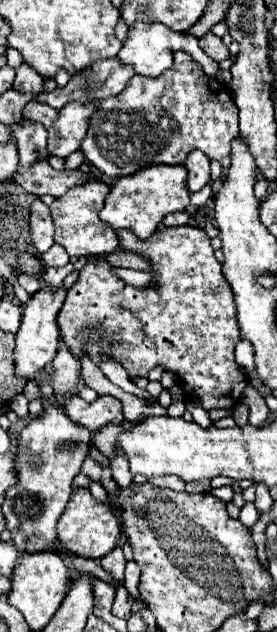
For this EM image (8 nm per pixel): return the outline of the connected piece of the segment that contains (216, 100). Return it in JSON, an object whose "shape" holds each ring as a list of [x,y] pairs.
{"shape":[[[176,52],[172,68],[164,74],[156,78],[136,74],[122,94],[106,98],[100,104],[98,112],[90,118],[82,150],[86,160],[106,176],[122,178],[148,166],[181,164],[192,150],[199,149],[210,160],[221,163],[224,182],[231,163],[230,149],[236,138],[240,138],[238,108],[232,102],[230,90],[216,78],[206,76],[186,52]]]}

